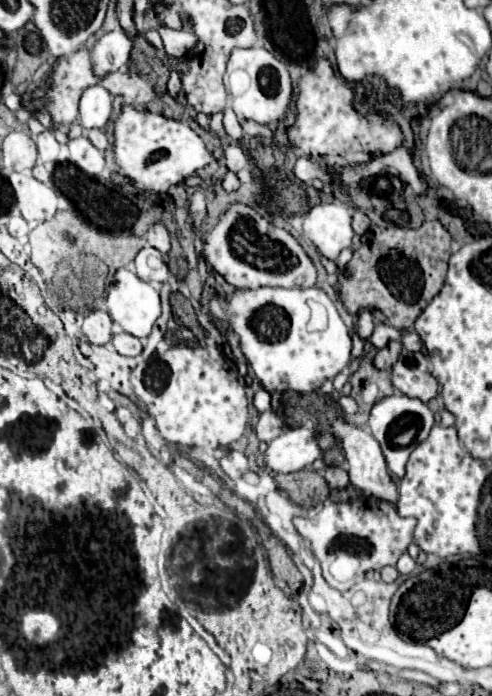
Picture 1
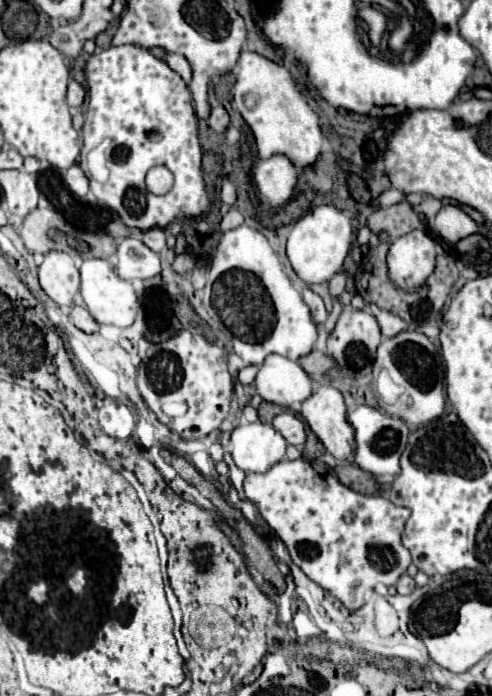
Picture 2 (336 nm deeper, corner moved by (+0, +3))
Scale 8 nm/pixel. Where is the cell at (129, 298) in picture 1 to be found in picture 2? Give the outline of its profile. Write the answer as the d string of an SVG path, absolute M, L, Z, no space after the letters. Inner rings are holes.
M88 259L80 265L80 295L82 295L82 301L88 309L88 313L98 323L128 327L136 319L138 297L136 297L132 285L128 281L120 279L114 265L106 259Z

